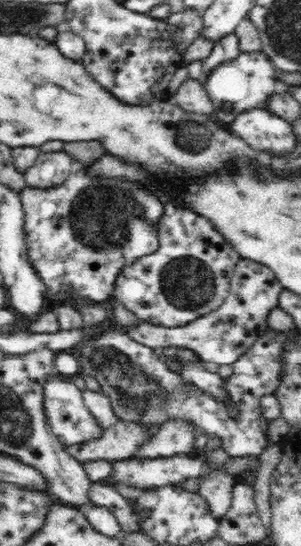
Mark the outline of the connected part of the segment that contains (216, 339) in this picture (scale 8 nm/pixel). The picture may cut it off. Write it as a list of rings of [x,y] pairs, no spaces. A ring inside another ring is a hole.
[[[241,258],[232,268],[229,278],[229,295],[214,311],[184,326],[168,328],[162,324],[138,319],[136,324],[121,329],[140,344],[156,348],[183,348],[197,355],[204,362],[232,364],[247,351],[258,337],[268,331],[268,312],[278,307],[280,293],[284,290],[274,271],[268,266]]]

